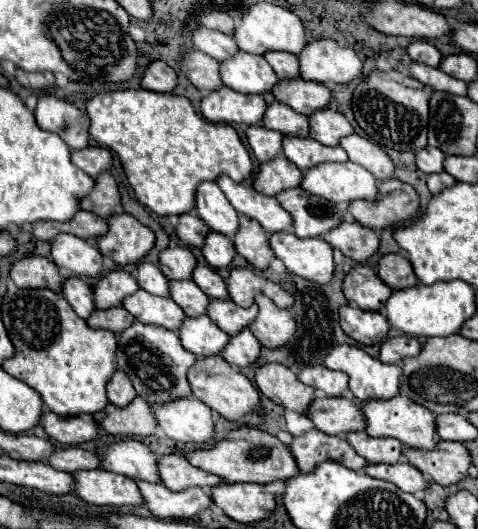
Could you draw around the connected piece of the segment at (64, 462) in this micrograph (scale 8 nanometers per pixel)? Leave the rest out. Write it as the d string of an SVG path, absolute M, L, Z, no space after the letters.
M58 445L56 453L52 453L52 457L48 457L48 463L54 469L66 471L66 473L100 467L100 459L92 451L86 451L80 447L64 447L62 449L62 445Z

